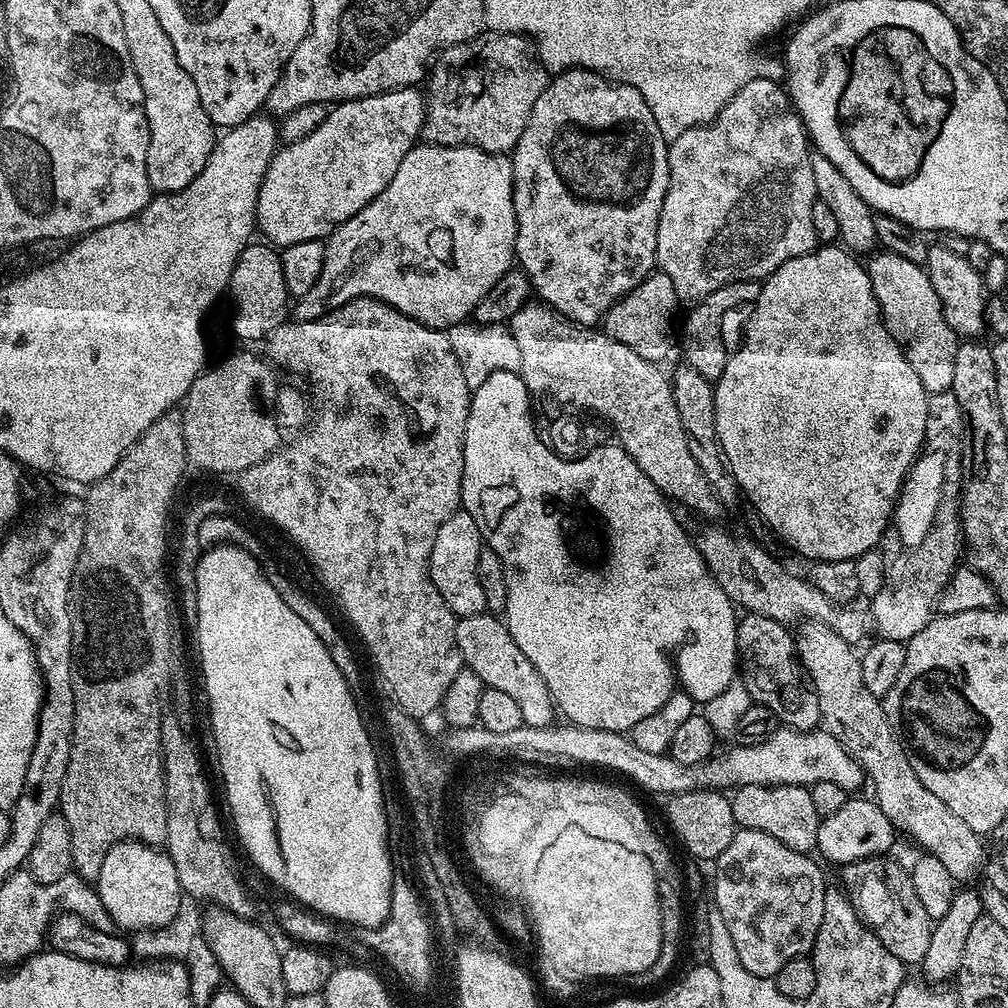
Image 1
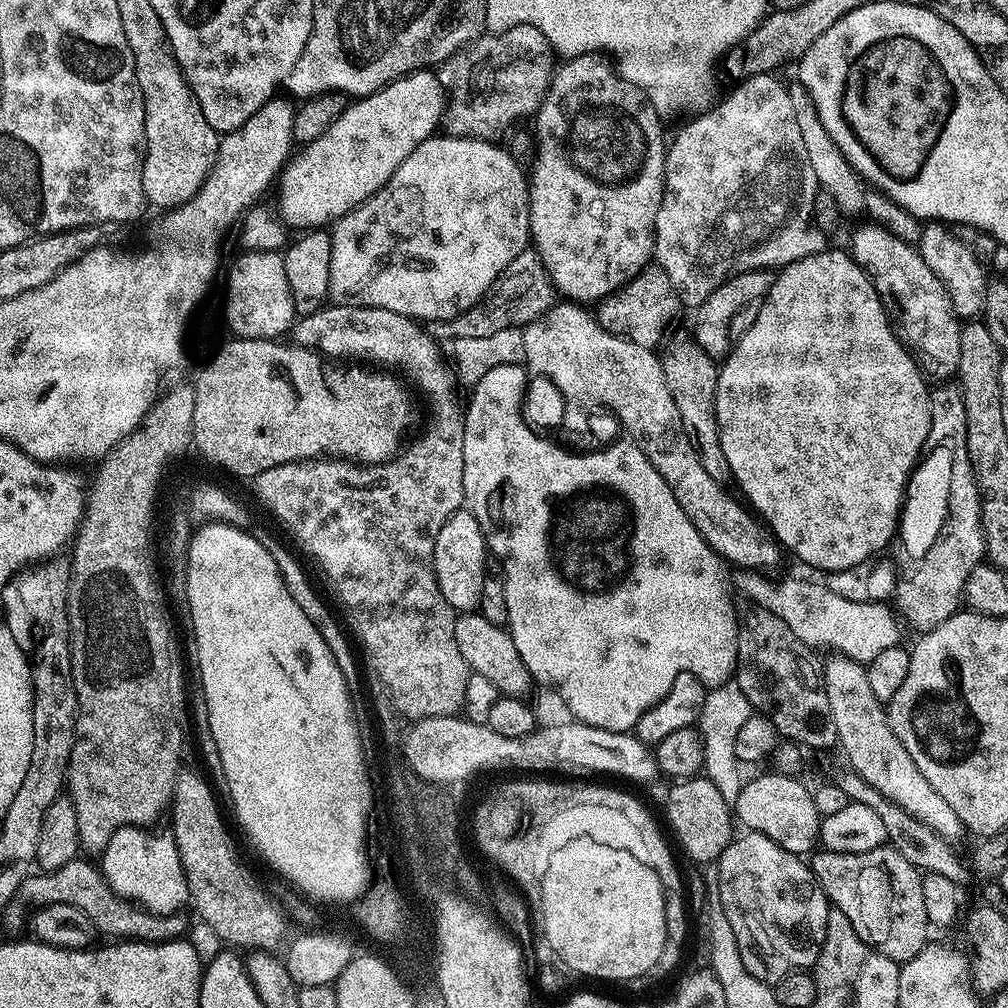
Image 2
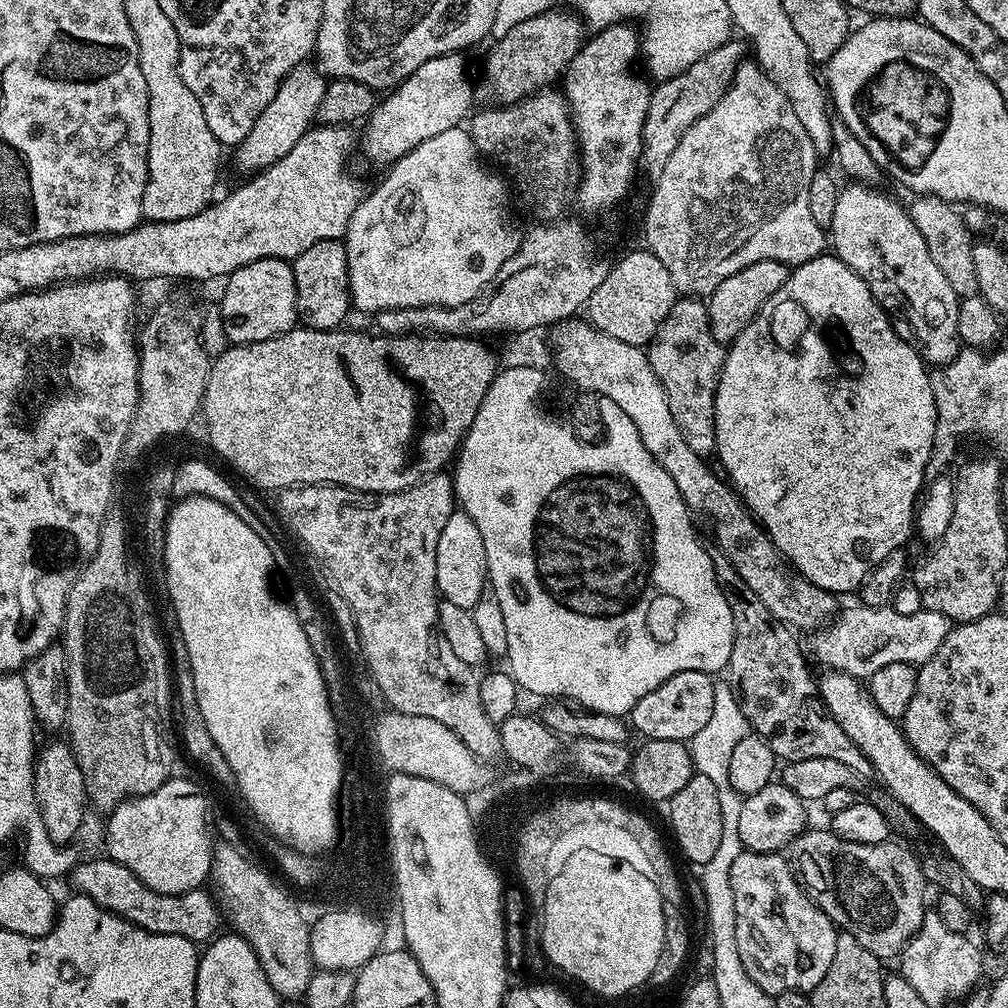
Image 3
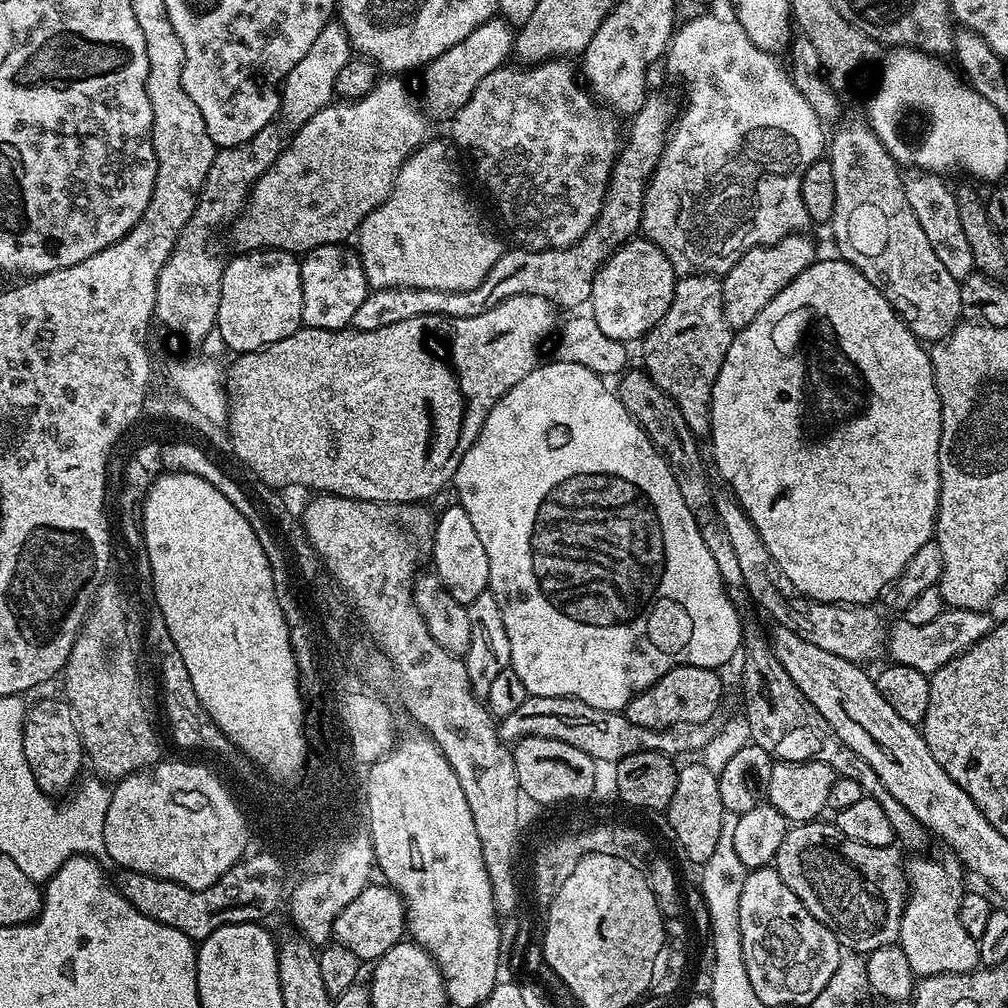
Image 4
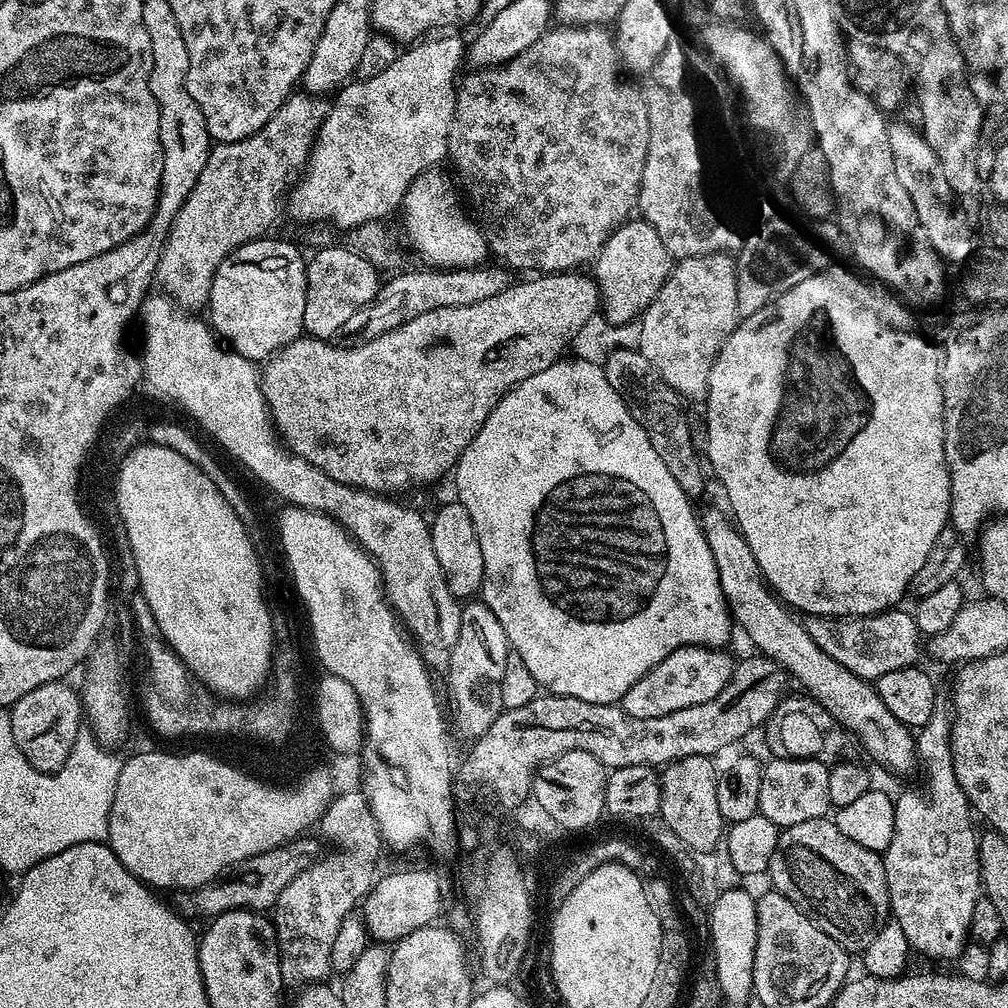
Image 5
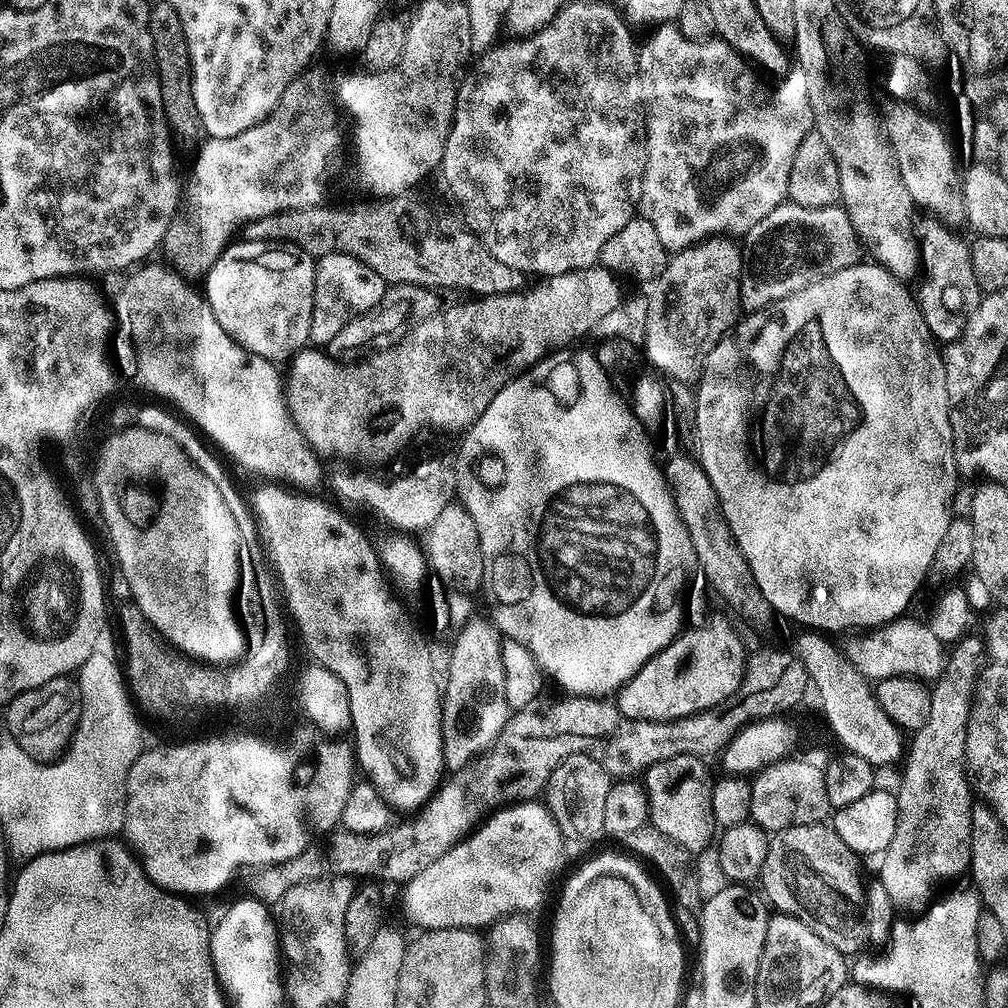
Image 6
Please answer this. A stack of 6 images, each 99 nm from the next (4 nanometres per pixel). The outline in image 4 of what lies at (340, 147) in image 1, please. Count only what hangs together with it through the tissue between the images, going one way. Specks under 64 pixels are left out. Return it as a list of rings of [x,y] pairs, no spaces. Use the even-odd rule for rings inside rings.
[[[503,18],[487,20],[482,26],[478,26],[478,30],[466,34],[466,38],[458,42],[458,46],[450,46],[450,50],[438,54],[438,58],[424,65],[422,69],[422,75],[424,75],[423,107],[433,117],[434,115],[445,116],[445,118],[455,116],[458,110],[462,110],[462,106],[466,106],[466,102],[470,102],[474,90],[478,90],[478,82],[482,82],[486,74],[505,67],[513,52],[513,25]]]

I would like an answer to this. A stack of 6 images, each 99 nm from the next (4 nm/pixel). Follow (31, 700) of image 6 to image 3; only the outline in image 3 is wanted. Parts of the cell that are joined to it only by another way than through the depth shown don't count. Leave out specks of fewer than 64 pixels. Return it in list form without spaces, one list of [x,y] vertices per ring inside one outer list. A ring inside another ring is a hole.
[[[61,740],[50,741],[41,752],[39,749],[34,760],[34,783],[40,821],[46,826],[46,834],[50,834],[55,844],[68,846],[84,824],[84,808],[89,807],[89,802],[78,758],[72,753],[71,743]]]

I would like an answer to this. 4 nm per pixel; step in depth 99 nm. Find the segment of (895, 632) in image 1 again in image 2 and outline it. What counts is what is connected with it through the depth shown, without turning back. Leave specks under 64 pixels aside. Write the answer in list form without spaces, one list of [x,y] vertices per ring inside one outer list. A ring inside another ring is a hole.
[[[940,382],[937,384],[940,385],[937,388],[933,387],[928,397],[930,402],[928,438],[932,442],[943,442],[950,450],[950,454],[954,454],[952,477],[950,478],[948,517],[942,526],[942,534],[938,538],[938,542],[934,542],[934,546],[930,546],[928,553],[915,565],[916,573],[909,580],[904,578],[899,581],[894,597],[894,604],[898,609],[899,615],[905,621],[908,619],[914,627],[920,628],[919,630],[937,628],[942,622],[946,622],[946,618],[950,618],[956,612],[961,611],[962,601],[966,596],[965,588],[968,576],[982,563],[986,556],[984,519],[980,513],[980,485],[976,483],[976,475],[972,469],[972,459],[968,457],[968,422],[966,420],[966,410],[964,409],[964,395],[955,383]]]

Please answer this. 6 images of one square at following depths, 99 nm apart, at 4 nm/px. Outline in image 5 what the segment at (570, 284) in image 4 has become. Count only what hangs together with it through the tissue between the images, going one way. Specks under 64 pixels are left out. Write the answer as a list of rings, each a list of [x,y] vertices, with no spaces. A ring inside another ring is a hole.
[[[477,266],[475,268],[450,268],[447,270],[424,270],[428,272],[404,272],[397,271],[395,274],[383,281],[380,289],[376,292],[376,297],[365,306],[362,310],[358,310],[358,314],[346,321],[346,326],[342,326],[339,331],[341,337],[345,336],[345,341],[363,342],[365,340],[373,340],[382,334],[386,334],[390,330],[394,330],[398,326],[402,326],[410,318],[418,318],[418,314],[426,314],[430,310],[438,310],[439,308],[449,308],[450,306],[474,306],[474,302],[482,302],[482,298],[490,298],[494,294],[504,291],[509,287],[509,273],[503,267],[495,266],[490,268],[486,266]]]

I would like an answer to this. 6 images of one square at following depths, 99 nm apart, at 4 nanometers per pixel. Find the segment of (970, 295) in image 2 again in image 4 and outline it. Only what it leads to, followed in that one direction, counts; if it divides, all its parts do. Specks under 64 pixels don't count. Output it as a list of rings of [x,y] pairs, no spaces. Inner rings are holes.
[[[912,170],[903,177],[906,190],[906,202],[910,202],[910,210],[914,210],[914,218],[918,218],[918,226],[922,226],[930,247],[942,266],[950,270],[955,280],[966,279],[975,269],[974,257],[970,252],[970,245],[966,242],[965,231],[962,230],[961,219],[958,214],[958,202],[956,193],[948,184],[943,175],[923,170]]]

